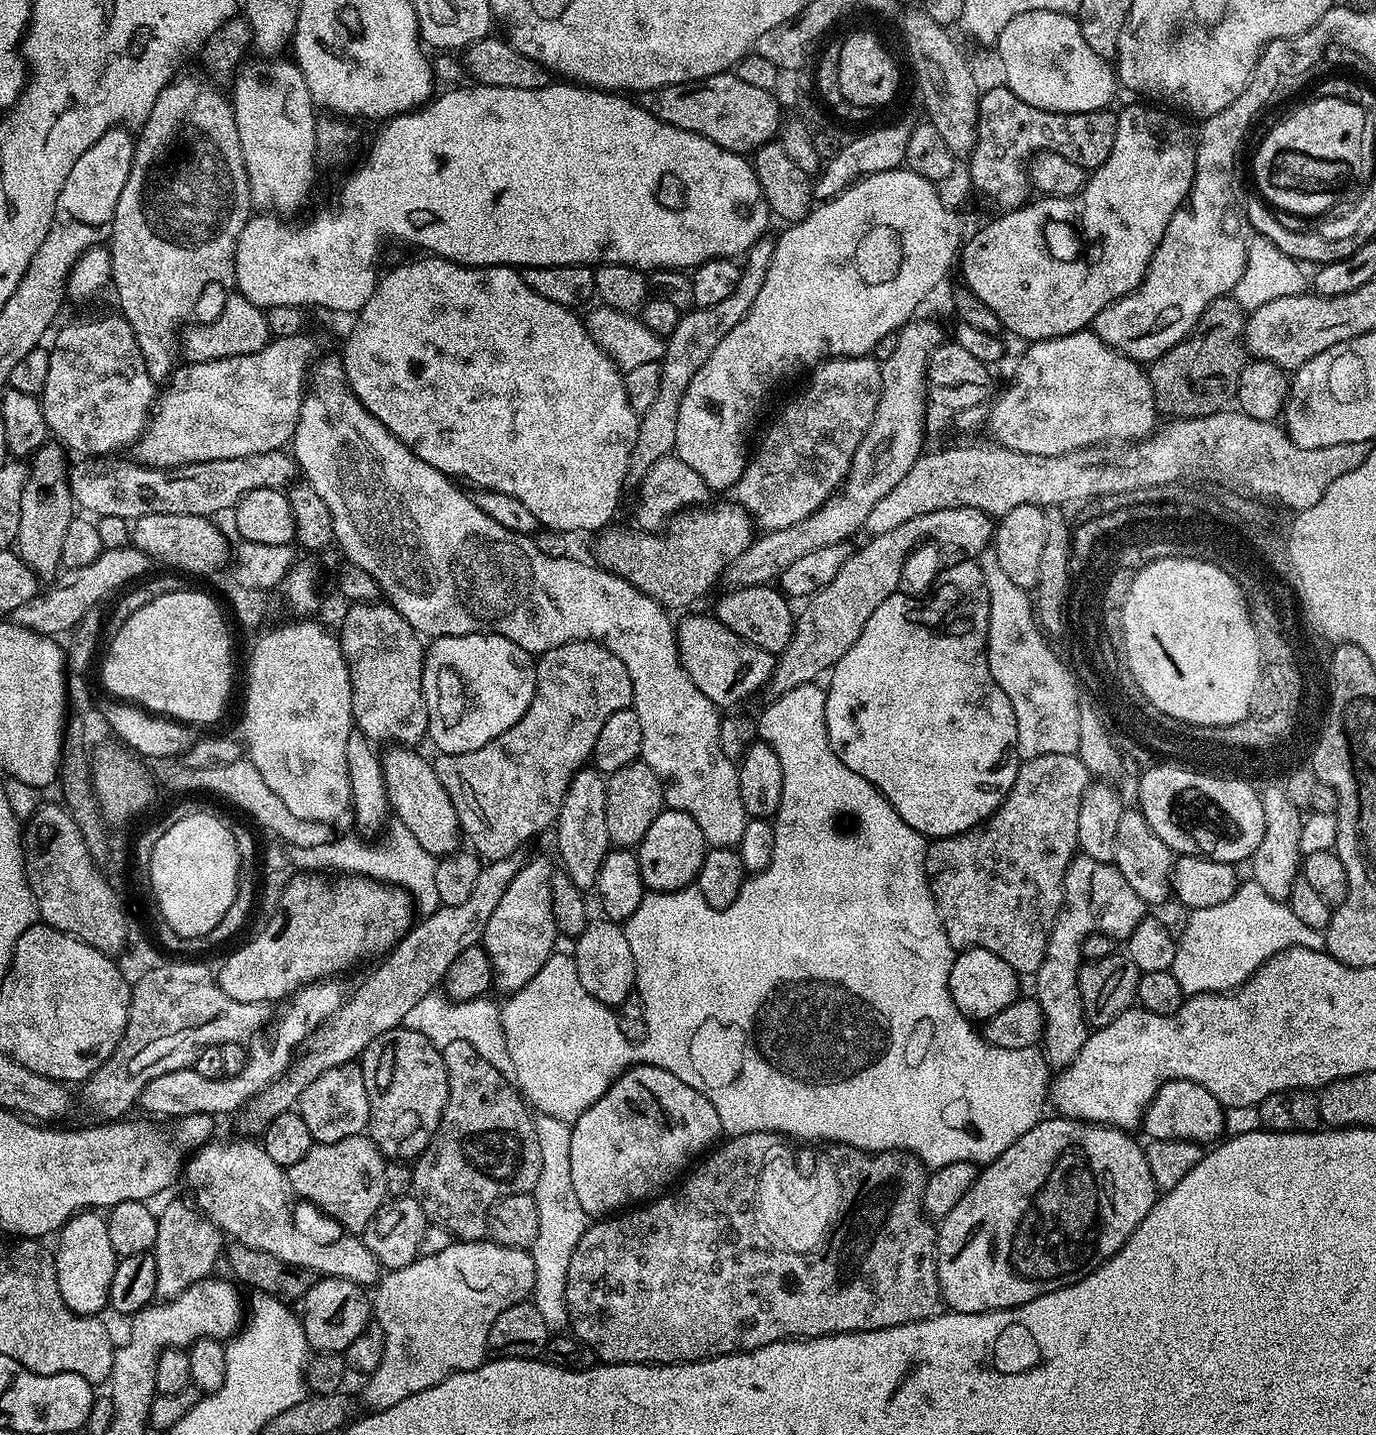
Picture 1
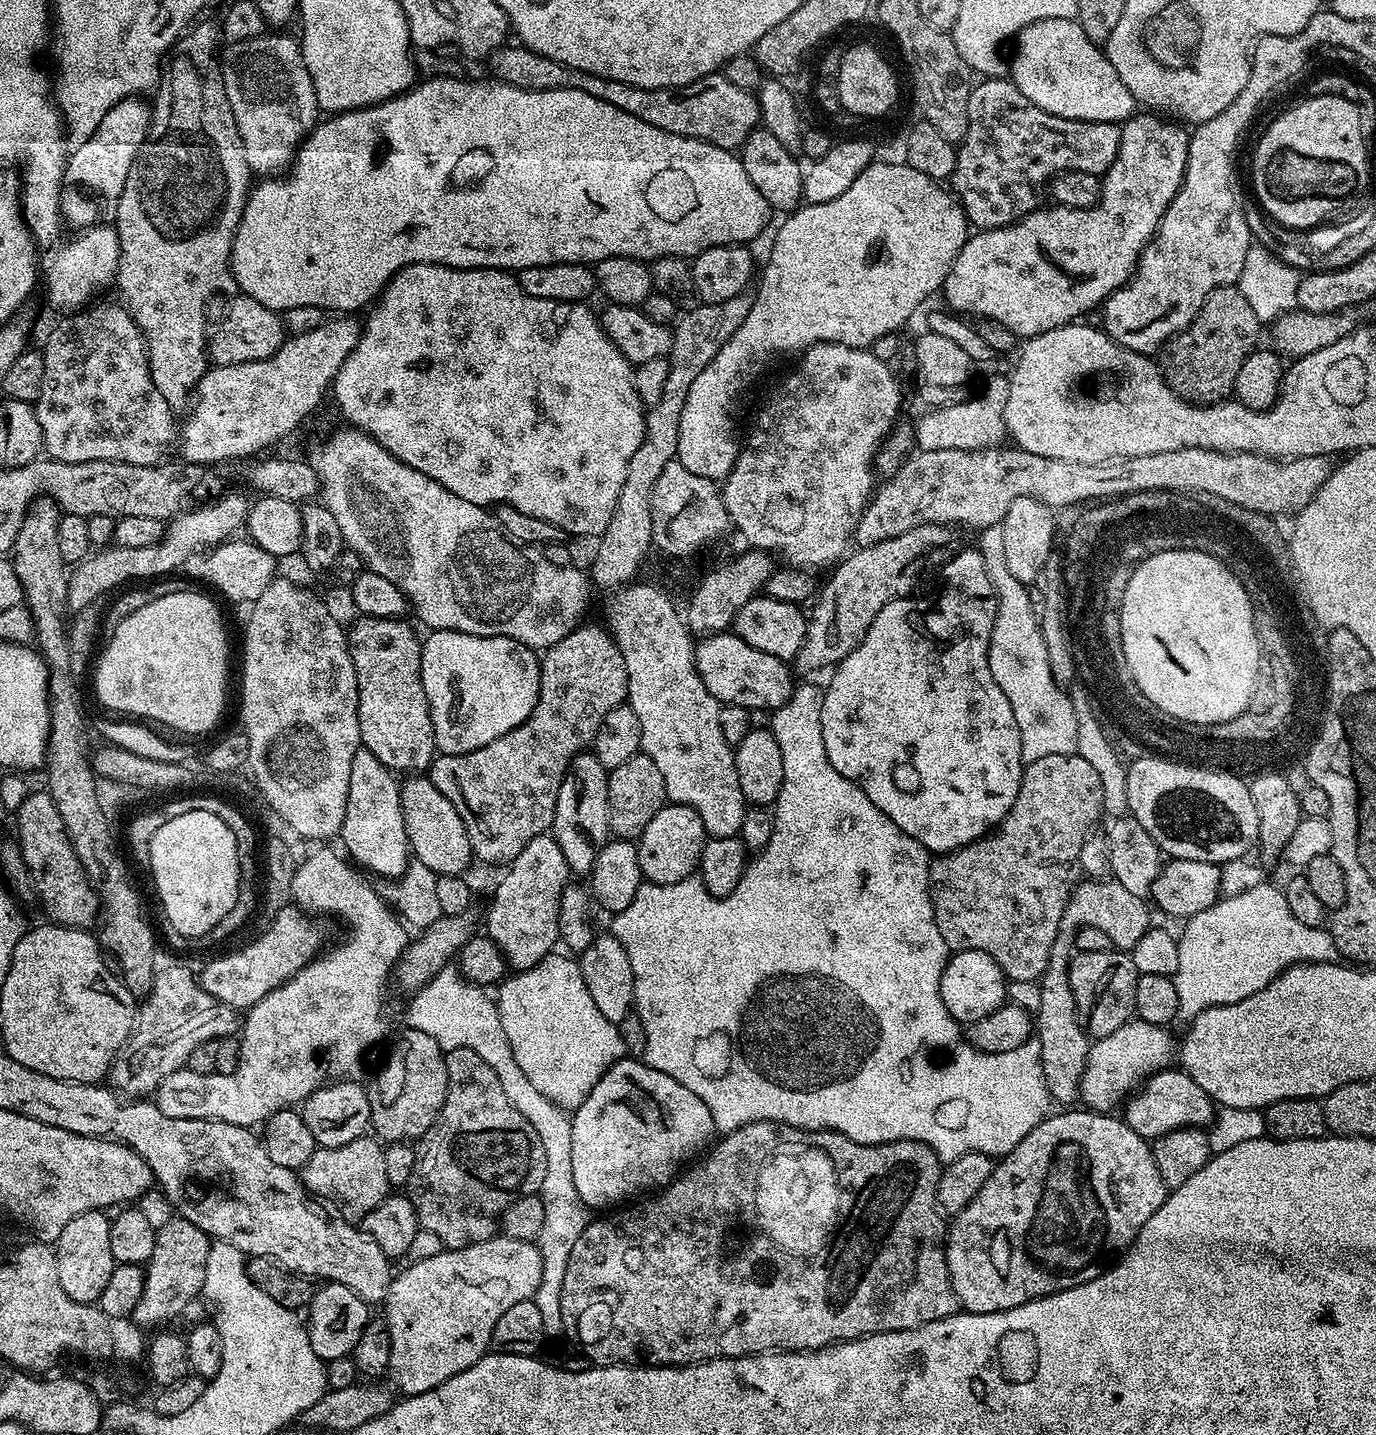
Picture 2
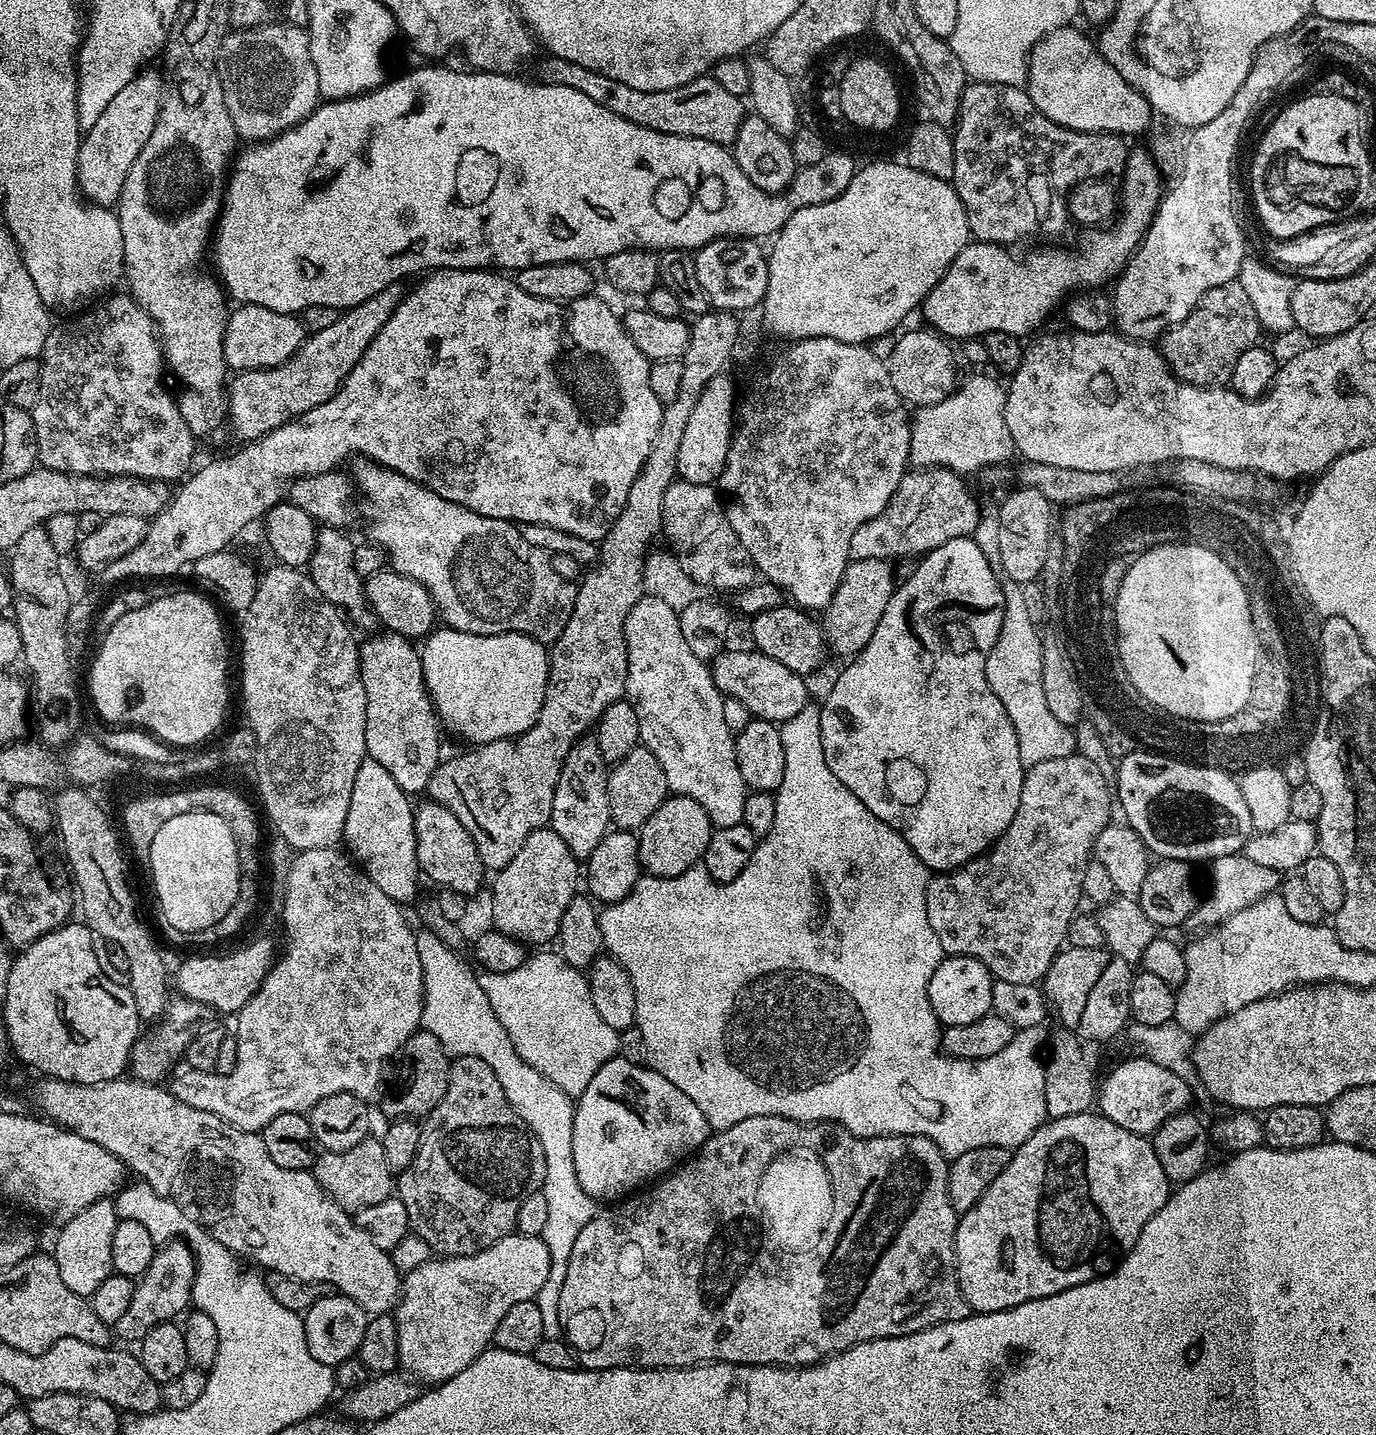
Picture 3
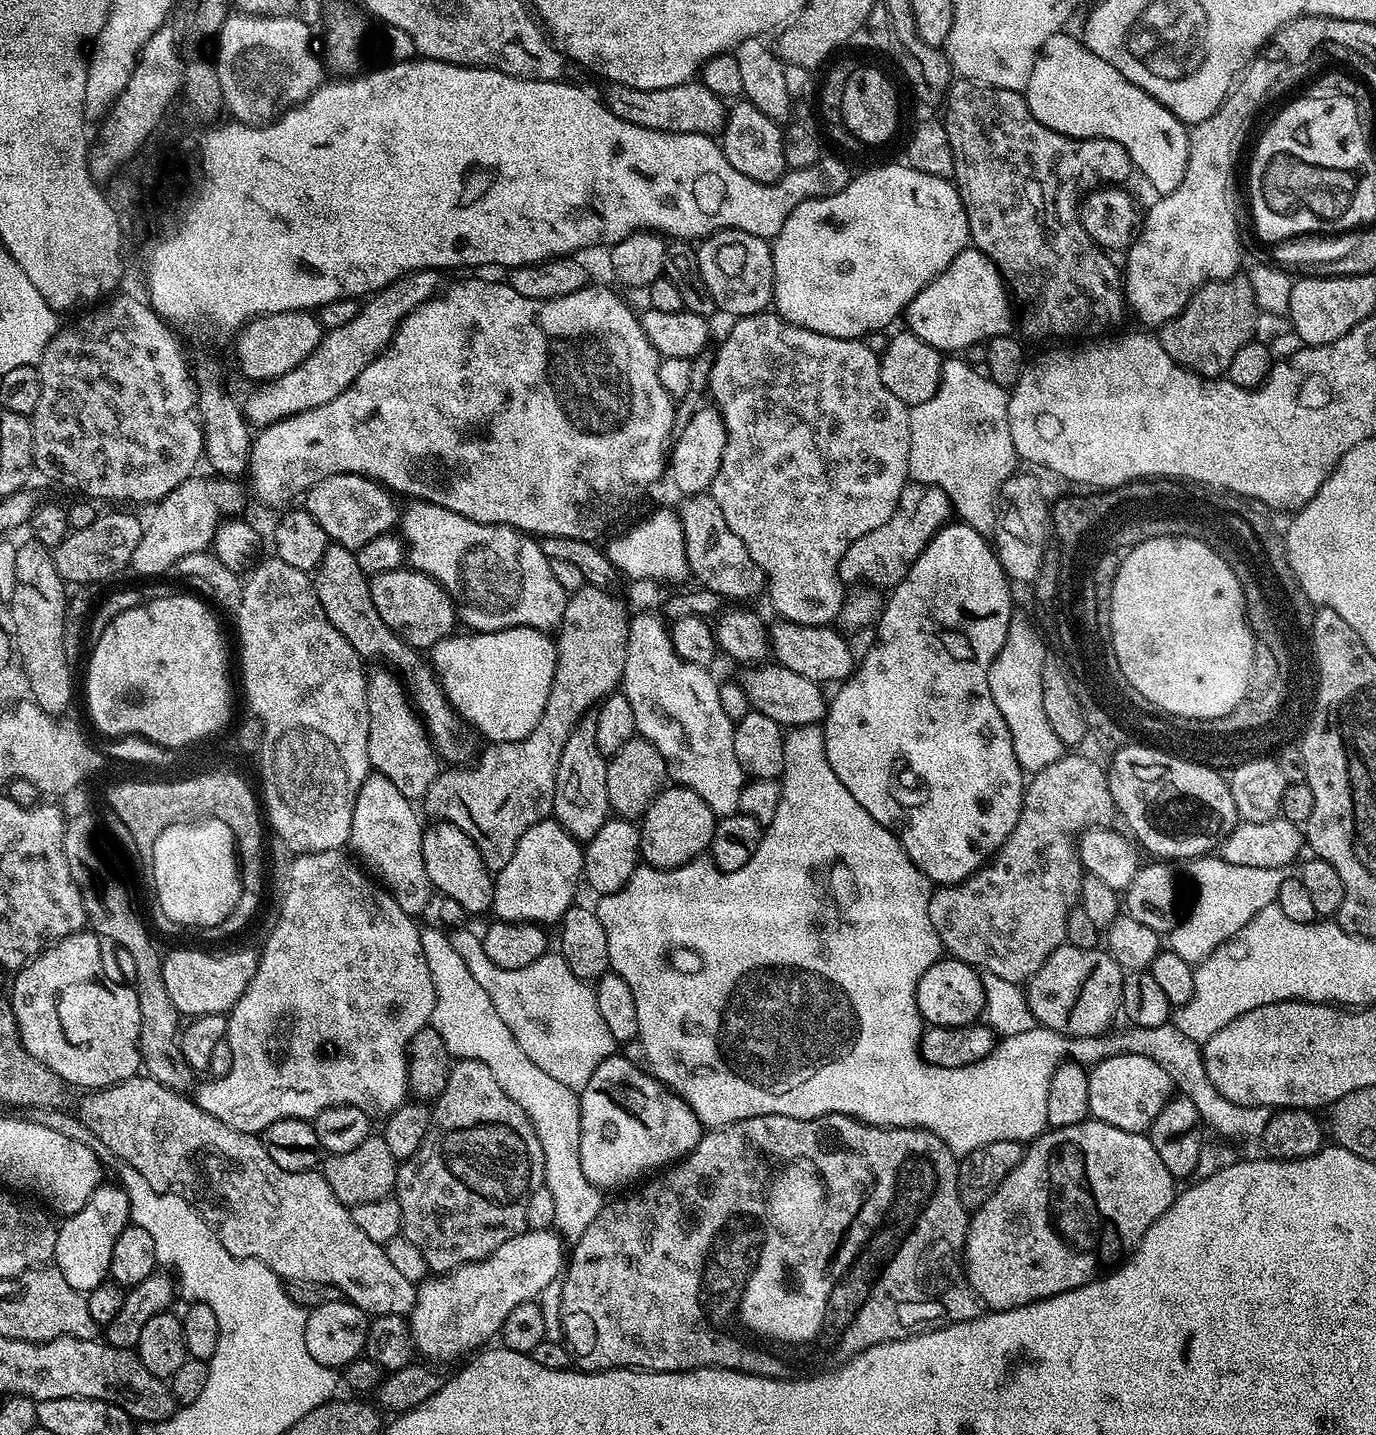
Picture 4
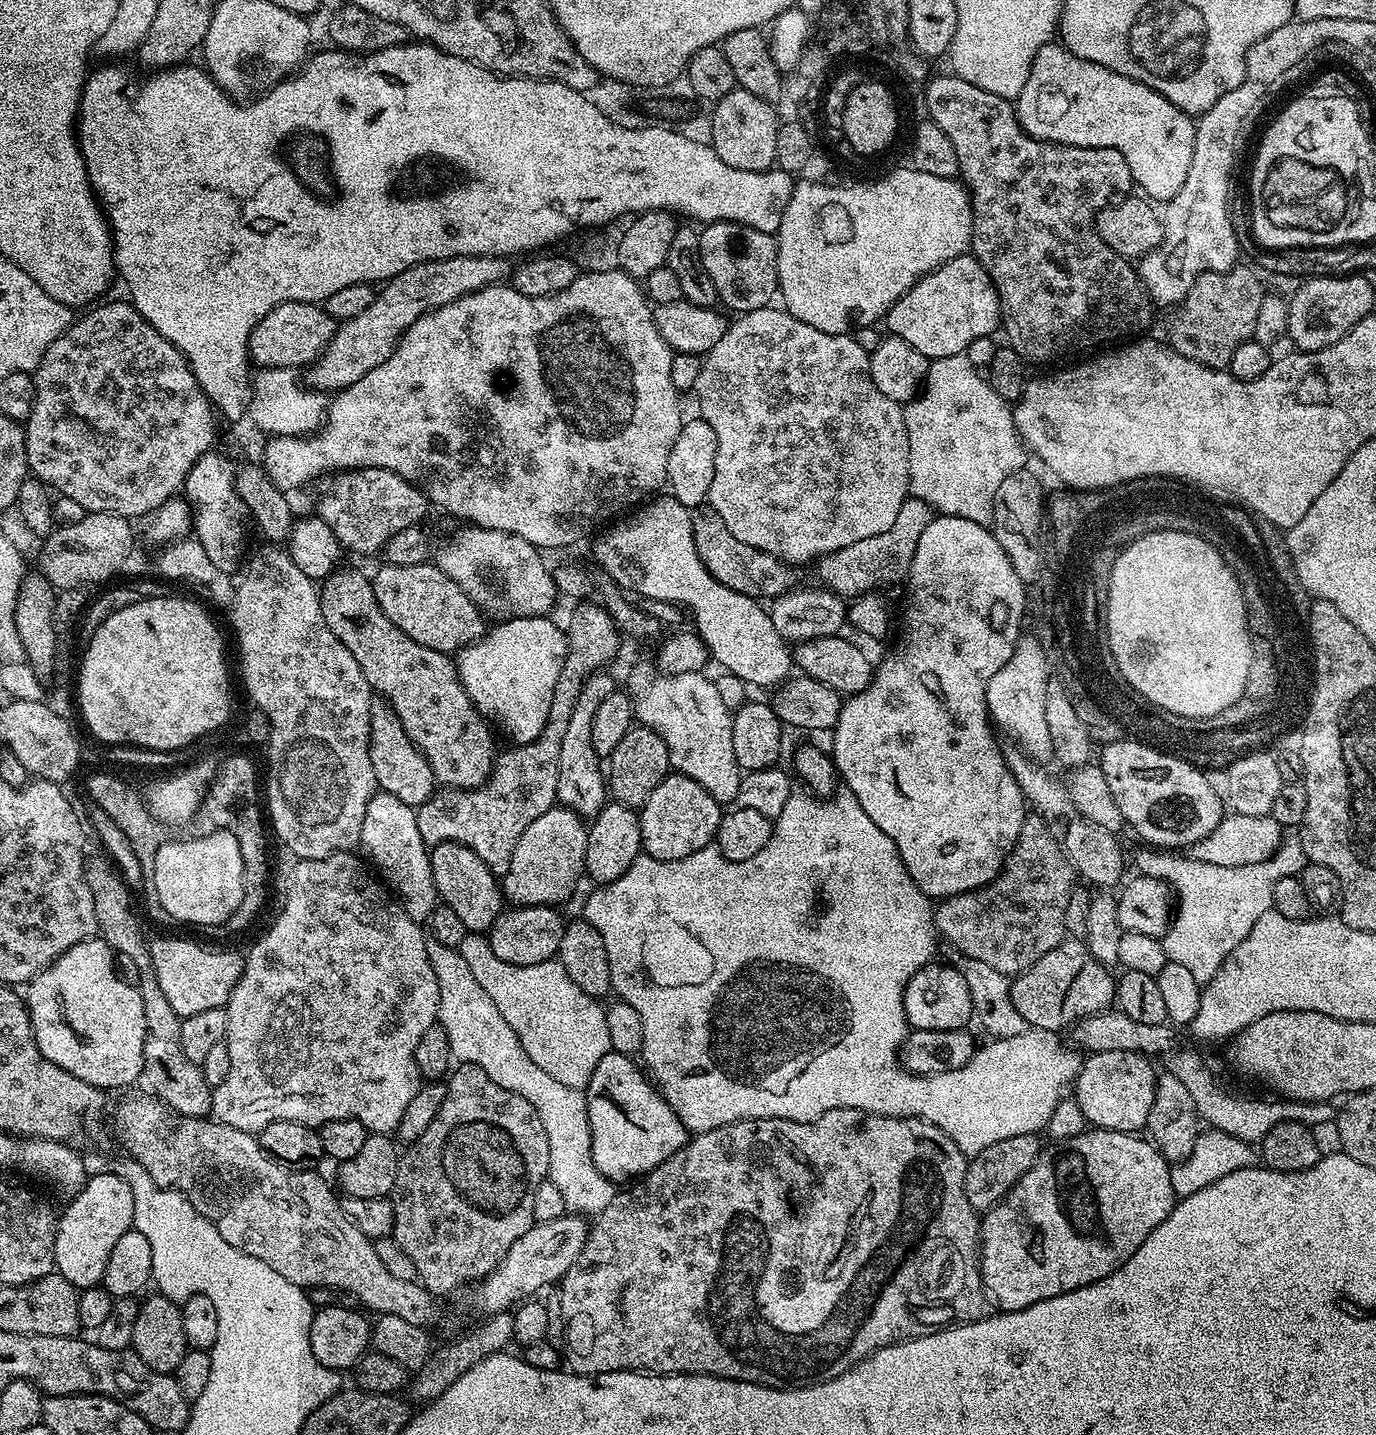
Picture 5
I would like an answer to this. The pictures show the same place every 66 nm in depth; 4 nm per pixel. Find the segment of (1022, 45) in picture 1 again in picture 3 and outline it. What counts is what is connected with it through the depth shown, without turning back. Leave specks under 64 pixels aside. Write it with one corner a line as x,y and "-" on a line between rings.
1065,26
1046,34
1035,44
1028,53
1028,82
1026,85
1028,96
1034,106
1050,122
1058,122
1058,126
1066,126
1070,130
1079,132
1114,132
1117,136
1131,138
1148,128
1148,123
1154,120
1151,106
1106,62
1099,47
1088,36
1083,36
1076,26

